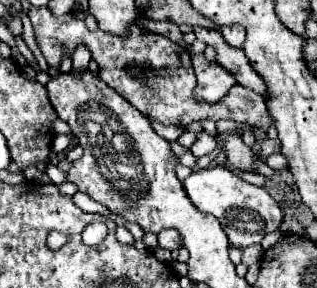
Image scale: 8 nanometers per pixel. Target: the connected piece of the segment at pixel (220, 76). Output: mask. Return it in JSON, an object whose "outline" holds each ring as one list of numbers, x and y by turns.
{"outline":[[192,54,192,66,198,78,198,86,194,90,198,100,214,104,236,84,232,74,228,74,220,64,208,62,204,54]]}

